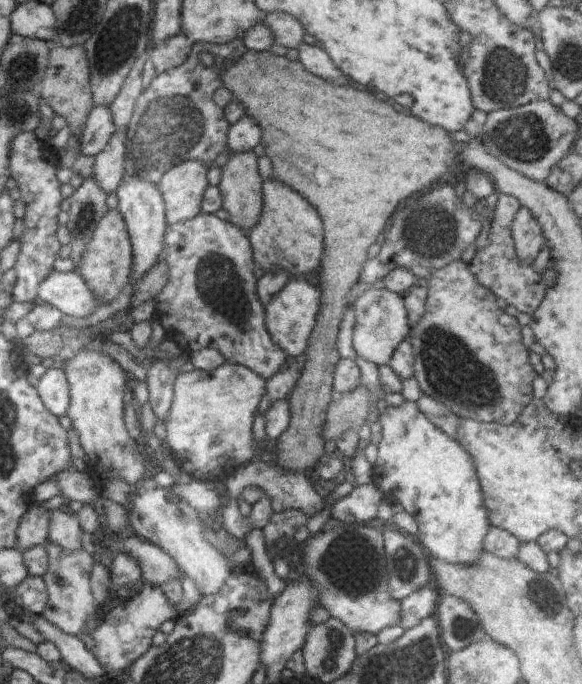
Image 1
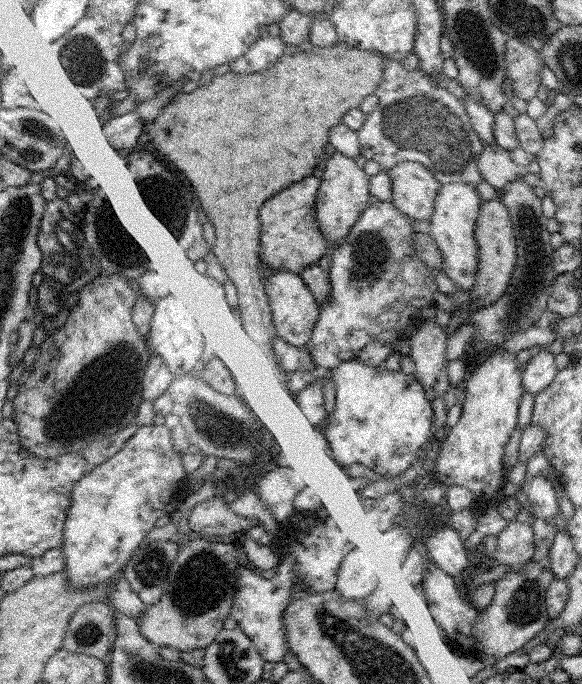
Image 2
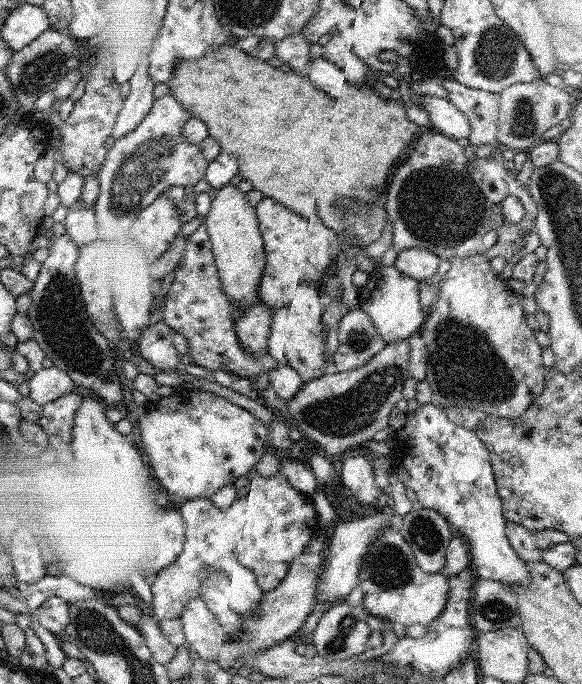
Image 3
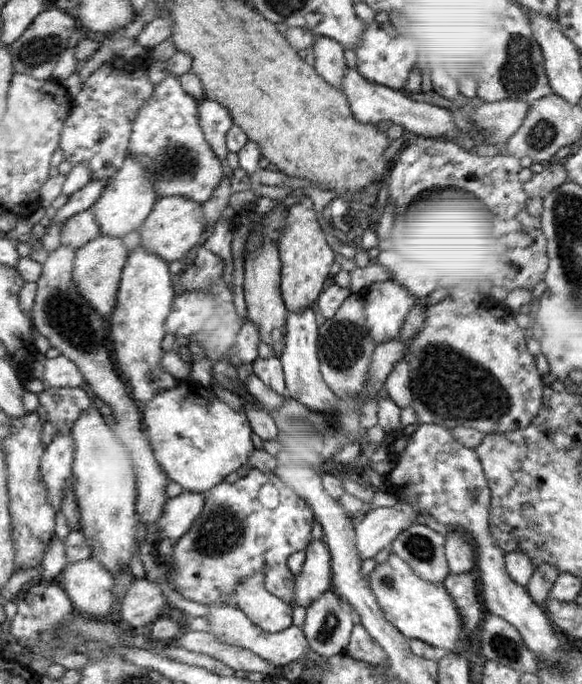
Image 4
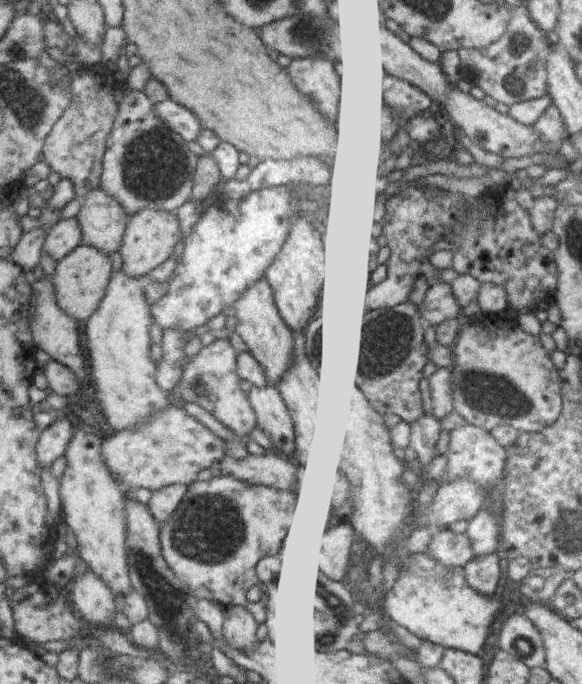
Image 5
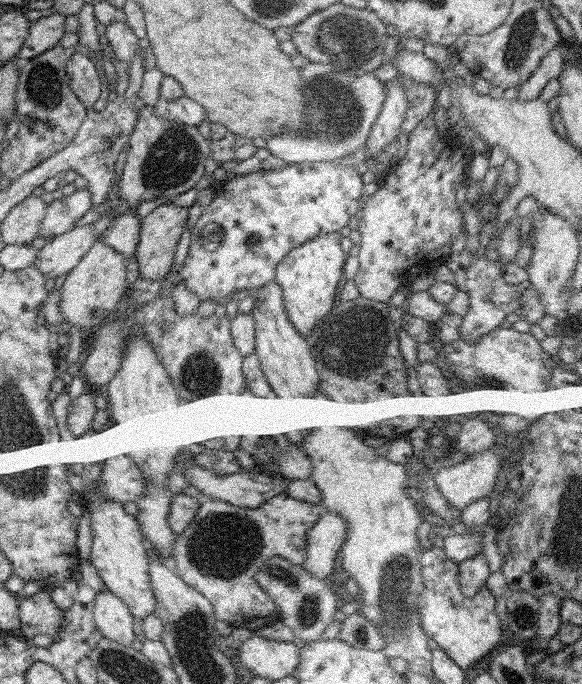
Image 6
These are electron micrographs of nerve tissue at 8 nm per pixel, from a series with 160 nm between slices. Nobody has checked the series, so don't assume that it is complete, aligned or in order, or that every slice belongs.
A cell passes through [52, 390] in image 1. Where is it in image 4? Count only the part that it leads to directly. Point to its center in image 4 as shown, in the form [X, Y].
[61, 372]

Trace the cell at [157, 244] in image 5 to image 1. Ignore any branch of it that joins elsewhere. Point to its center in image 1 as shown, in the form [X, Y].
[183, 187]

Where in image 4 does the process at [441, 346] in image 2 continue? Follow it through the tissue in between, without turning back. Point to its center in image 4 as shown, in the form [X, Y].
[191, 309]

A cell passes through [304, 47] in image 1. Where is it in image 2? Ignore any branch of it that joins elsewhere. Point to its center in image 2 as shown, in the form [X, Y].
[268, 50]

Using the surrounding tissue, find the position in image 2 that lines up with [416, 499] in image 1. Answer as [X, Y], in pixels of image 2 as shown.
[142, 515]

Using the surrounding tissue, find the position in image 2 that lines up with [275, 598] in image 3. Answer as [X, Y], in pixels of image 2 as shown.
[303, 608]

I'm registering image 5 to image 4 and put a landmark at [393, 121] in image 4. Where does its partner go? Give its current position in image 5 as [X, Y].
[414, 127]

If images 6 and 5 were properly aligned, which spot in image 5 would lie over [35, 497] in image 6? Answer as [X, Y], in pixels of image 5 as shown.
[18, 496]

